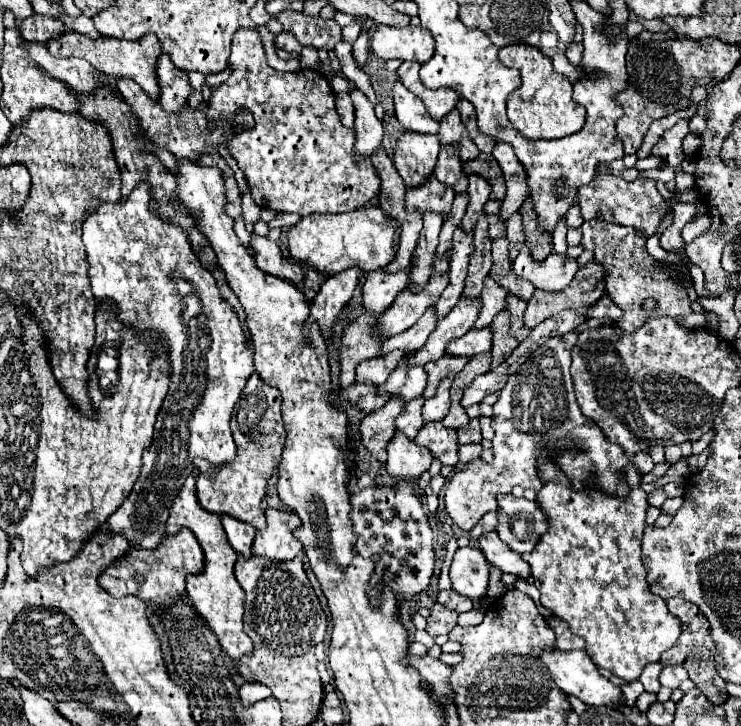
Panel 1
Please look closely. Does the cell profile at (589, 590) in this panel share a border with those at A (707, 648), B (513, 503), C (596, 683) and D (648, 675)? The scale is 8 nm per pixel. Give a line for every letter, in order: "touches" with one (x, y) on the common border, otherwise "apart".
A: touches (680, 629)
B: touches (546, 526)
C: touches (591, 659)
D: touches (645, 667)

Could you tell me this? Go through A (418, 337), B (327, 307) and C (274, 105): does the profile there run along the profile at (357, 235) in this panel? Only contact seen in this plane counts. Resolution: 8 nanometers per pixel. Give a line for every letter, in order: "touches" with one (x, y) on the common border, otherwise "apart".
A: apart
B: touches (344, 270)
C: touches (338, 212)

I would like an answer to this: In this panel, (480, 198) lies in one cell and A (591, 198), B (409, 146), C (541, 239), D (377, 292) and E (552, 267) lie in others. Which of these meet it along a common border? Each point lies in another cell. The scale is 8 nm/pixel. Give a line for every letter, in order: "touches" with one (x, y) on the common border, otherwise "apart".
A: apart
B: apart
C: apart
D: apart
E: apart

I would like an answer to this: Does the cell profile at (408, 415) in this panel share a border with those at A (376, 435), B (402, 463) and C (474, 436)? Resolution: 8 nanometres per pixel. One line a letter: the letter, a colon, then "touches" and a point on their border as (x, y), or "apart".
A: touches (397, 416)
B: touches (404, 434)
C: apart

